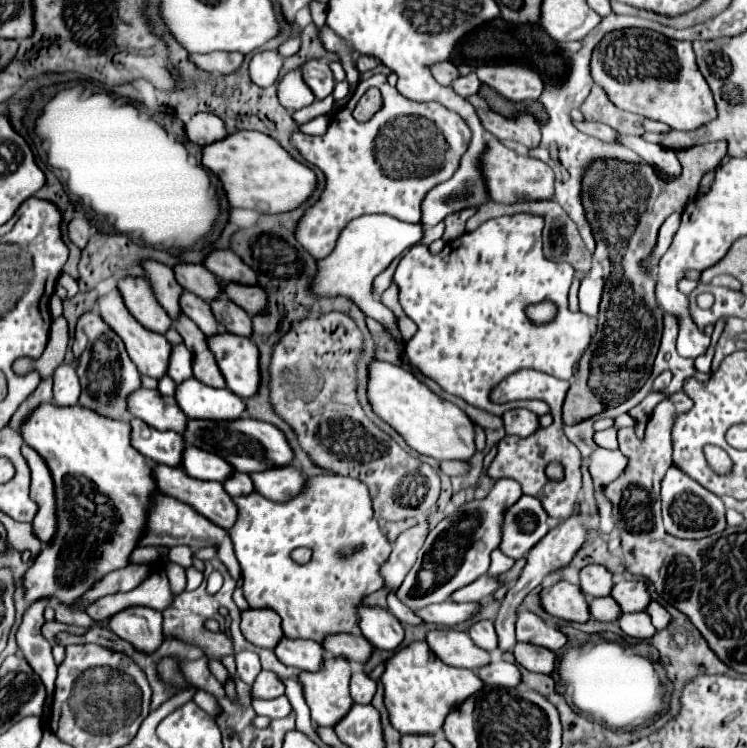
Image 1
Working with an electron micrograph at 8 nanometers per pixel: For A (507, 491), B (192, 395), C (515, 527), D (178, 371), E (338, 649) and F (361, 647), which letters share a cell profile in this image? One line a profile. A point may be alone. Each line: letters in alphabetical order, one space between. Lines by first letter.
A
B
C
D
E F

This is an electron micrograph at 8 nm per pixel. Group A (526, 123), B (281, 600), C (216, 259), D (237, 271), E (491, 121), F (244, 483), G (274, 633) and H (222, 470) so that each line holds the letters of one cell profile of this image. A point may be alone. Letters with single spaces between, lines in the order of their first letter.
A E
B
C D
F
G
H

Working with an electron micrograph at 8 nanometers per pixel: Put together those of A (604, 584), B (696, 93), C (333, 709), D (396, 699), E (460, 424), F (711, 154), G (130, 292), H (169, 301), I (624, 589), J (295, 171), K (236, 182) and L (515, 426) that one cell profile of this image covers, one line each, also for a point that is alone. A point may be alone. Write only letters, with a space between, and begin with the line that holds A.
A
B
C
D
E
F
G
H
I
J K
L

